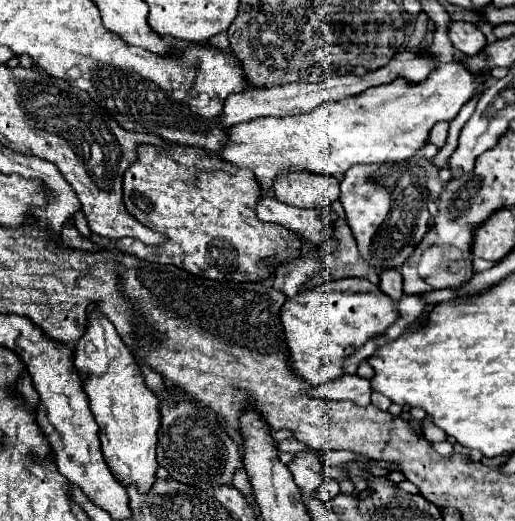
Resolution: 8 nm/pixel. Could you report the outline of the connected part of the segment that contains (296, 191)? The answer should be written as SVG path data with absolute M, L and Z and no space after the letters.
M290 173L284 179L276 179L276 199L302 209L324 209L340 197L340 185L326 175Z

